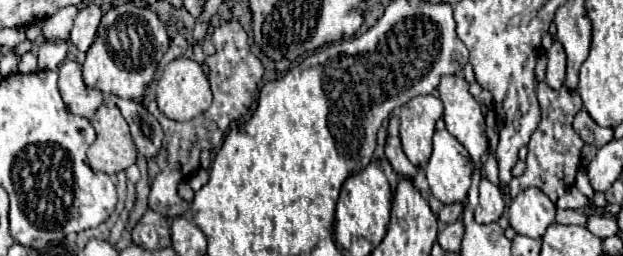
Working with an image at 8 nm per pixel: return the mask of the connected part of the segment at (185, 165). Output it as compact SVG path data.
M234 20L220 22L212 32L212 44L216 48L216 54L206 58L206 66L210 68L208 80L210 80L210 86L214 92L214 102L212 102L210 110L206 110L202 114L202 118L196 118L190 122L174 122L158 110L156 102L148 104L148 112L160 122L160 126L164 130L164 146L158 156L162 160L162 164L160 164L162 170L156 174L156 178L150 186L148 206L166 218L176 218L176 216L180 216L180 212L186 214L190 204L178 196L178 184L184 180L190 180L198 172L202 148L210 148L210 150L218 148L224 142L228 126L232 122L236 122L238 118L242 118L244 114L248 114L248 110L252 108L252 104L256 100L258 84L264 74L260 60L250 54L246 32L238 22L234 22Z

